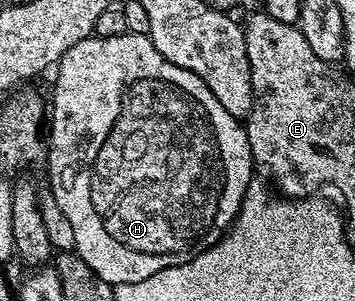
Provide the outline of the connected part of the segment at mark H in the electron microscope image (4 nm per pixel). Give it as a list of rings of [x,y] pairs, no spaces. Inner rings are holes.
[[[130,35],[99,39],[90,37],[79,41],[79,45],[71,45],[60,63],[56,64],[57,84],[53,87],[53,103],[51,99],[51,123],[53,132],[47,135],[47,164],[49,163],[48,190],[55,197],[59,209],[71,221],[75,232],[75,253],[103,281],[114,285],[143,281],[143,277],[151,277],[151,273],[159,273],[159,269],[171,269],[171,265],[183,265],[191,261],[208,247],[220,241],[222,235],[233,226],[243,197],[247,193],[249,183],[255,177],[255,164],[251,145],[247,141],[247,133],[242,120],[231,117],[219,101],[215,101],[215,93],[207,89],[207,85],[195,73],[167,61],[159,49],[150,41],[148,35]]]

